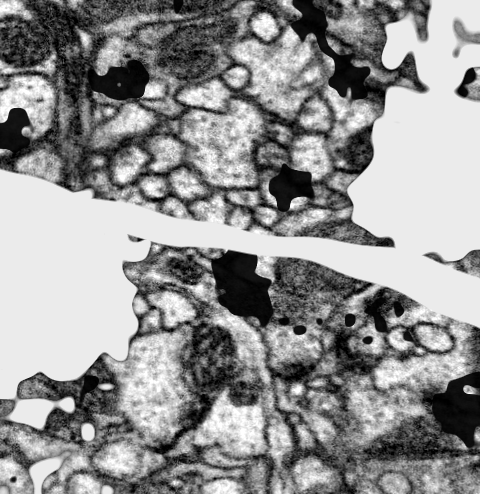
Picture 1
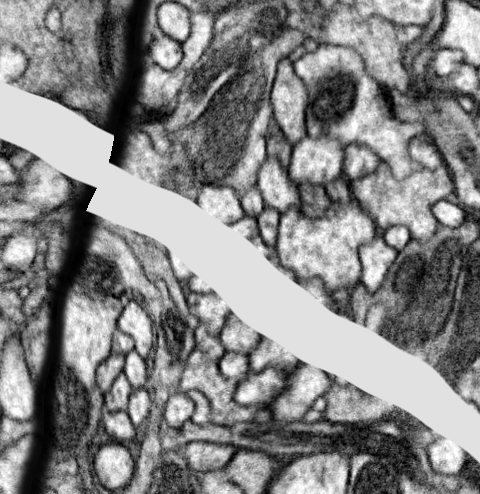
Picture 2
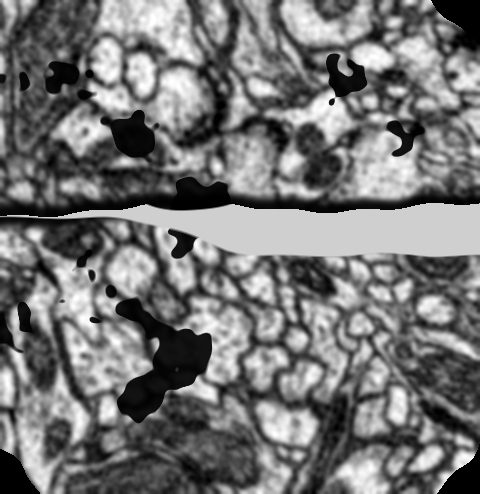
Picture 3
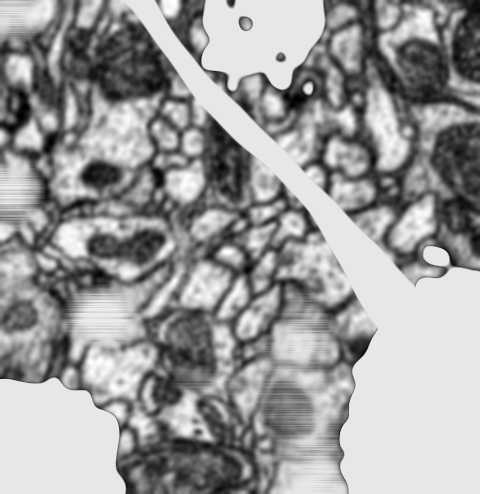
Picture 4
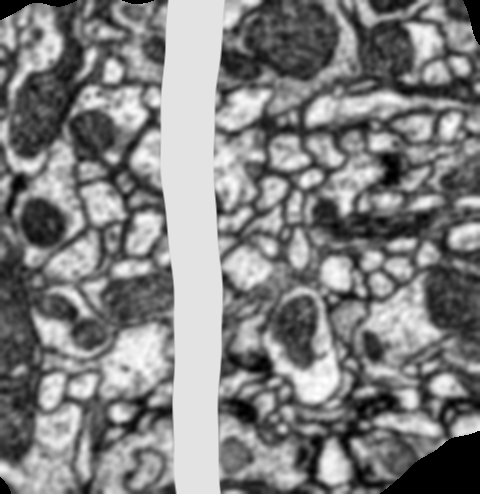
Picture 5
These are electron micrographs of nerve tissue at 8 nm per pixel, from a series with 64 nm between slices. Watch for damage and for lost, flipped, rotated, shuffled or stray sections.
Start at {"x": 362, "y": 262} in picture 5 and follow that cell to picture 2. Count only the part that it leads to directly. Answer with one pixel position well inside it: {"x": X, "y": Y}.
{"x": 135, "y": 370}

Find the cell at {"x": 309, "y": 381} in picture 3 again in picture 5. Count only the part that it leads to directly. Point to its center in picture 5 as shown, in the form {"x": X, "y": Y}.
{"x": 326, "y": 152}

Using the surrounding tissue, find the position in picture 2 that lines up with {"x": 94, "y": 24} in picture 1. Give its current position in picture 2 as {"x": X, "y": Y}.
{"x": 404, "y": 421}

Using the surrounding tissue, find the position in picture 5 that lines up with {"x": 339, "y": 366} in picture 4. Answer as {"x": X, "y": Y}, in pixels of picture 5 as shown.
{"x": 78, "y": 161}

